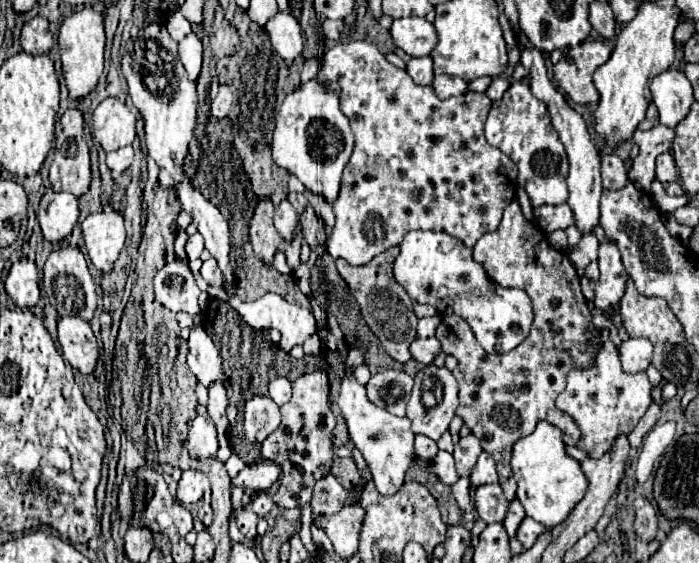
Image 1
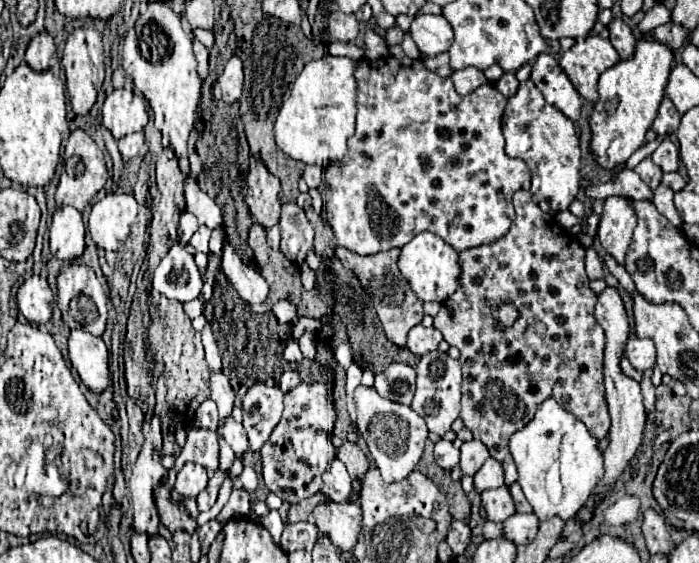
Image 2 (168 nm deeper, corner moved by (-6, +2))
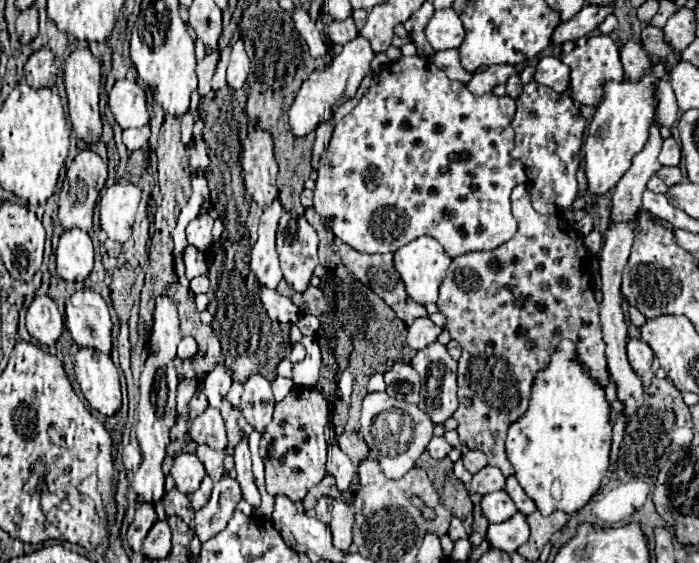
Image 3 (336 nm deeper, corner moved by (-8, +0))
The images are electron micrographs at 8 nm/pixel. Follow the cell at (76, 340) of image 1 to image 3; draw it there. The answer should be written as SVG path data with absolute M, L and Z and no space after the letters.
M80 348L76 352L74 372L84 398L94 410L102 416L112 416L120 410L120 380L108 354L100 354L92 348Z

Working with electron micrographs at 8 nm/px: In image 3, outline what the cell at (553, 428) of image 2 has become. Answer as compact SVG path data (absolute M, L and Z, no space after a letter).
M562 340L556 352L550 356L548 366L536 372L528 410L508 428L506 456L514 466L514 474L524 492L536 502L538 510L544 516L552 514L554 510L564 510L566 514L572 514L580 510L602 486L602 480L610 466L610 444L610 404L606 400L604 386L598 380L592 380L584 364L580 364L580 358L576 356L576 344L572 344L570 340Z

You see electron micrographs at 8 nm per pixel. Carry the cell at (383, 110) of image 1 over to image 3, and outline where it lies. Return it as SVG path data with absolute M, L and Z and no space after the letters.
M402 56L398 62L388 64L380 72L378 84L372 86L362 96L358 106L336 124L330 144L320 156L318 180L316 180L316 188L314 188L314 210L328 222L328 226L336 238L350 244L354 250L366 252L366 254L396 252L400 246L416 240L418 236L436 238L450 258L456 258L466 252L476 252L476 250L494 250L516 234L516 220L510 212L510 192L516 184L526 182L524 164L510 156L510 150L514 148L514 130L512 130L514 110L516 110L516 104L510 96L498 98L492 92L484 94L484 96L474 96L472 92L468 92L468 88L462 82L448 80L448 76L440 68L436 68L436 64L432 64L430 58Z

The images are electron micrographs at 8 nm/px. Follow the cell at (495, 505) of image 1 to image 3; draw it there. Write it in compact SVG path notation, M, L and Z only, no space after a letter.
M504 490L486 494L482 498L480 506L482 506L482 514L488 518L488 522L504 522L518 512L512 498Z

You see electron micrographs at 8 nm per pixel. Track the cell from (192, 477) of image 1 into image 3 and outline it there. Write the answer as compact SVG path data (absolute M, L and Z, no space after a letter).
M180 454L174 458L170 474L182 494L192 494L206 476L206 470L196 454Z

